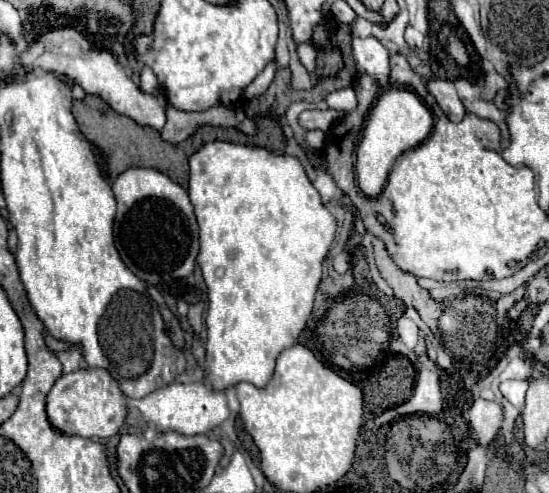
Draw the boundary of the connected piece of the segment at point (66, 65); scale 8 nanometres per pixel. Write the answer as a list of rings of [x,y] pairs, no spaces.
[[[71,25],[57,27],[57,29],[45,29],[33,43],[27,45],[23,53],[23,63],[29,71],[35,71],[37,75],[45,71],[55,71],[61,75],[67,75],[75,83],[79,83],[85,93],[95,93],[101,99],[105,99],[117,113],[123,113],[137,121],[139,125],[151,125],[155,129],[163,129],[165,125],[165,109],[169,107],[163,93],[151,95],[139,89],[139,85],[133,83],[133,79],[125,73],[119,59],[109,51],[97,47],[85,33],[77,31]]]

